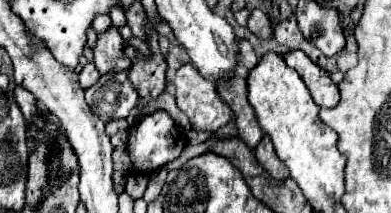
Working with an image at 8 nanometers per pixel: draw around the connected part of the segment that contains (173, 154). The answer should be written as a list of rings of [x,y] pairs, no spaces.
[[[166,111],[146,115],[128,129],[128,153],[136,173],[146,173],[178,159],[184,147],[186,137]]]

